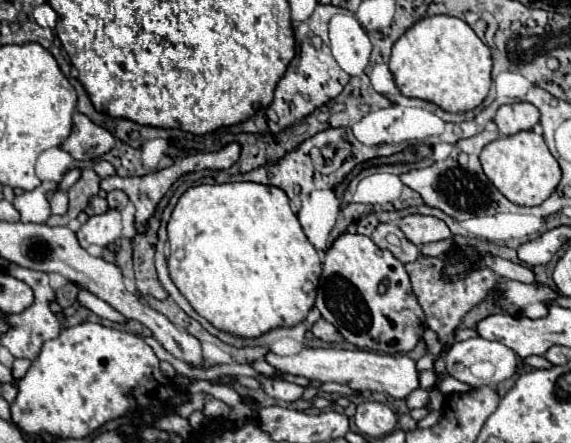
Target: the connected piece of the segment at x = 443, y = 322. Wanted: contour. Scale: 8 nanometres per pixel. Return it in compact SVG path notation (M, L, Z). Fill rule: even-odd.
M447 253L443 257L427 257L427 255L419 255L417 261L413 263L407 263L405 265L405 271L409 273L411 277L411 285L413 285L413 291L417 295L417 301L419 305L423 307L423 313L425 313L425 323L431 331L437 333L441 345L443 345L443 351L439 353L439 357L435 359L435 365L433 365L433 371L437 375L437 379L445 379L445 355L449 351L449 347L455 343L455 331L459 329L463 317L473 309L477 307L481 301L487 299L487 295L497 287L497 273L495 271L489 271L489 267L471 267L469 271L465 271L465 279L445 279L443 275L443 267L445 263L449 263L449 259L455 257L455 259L463 259L459 257L457 253Z

